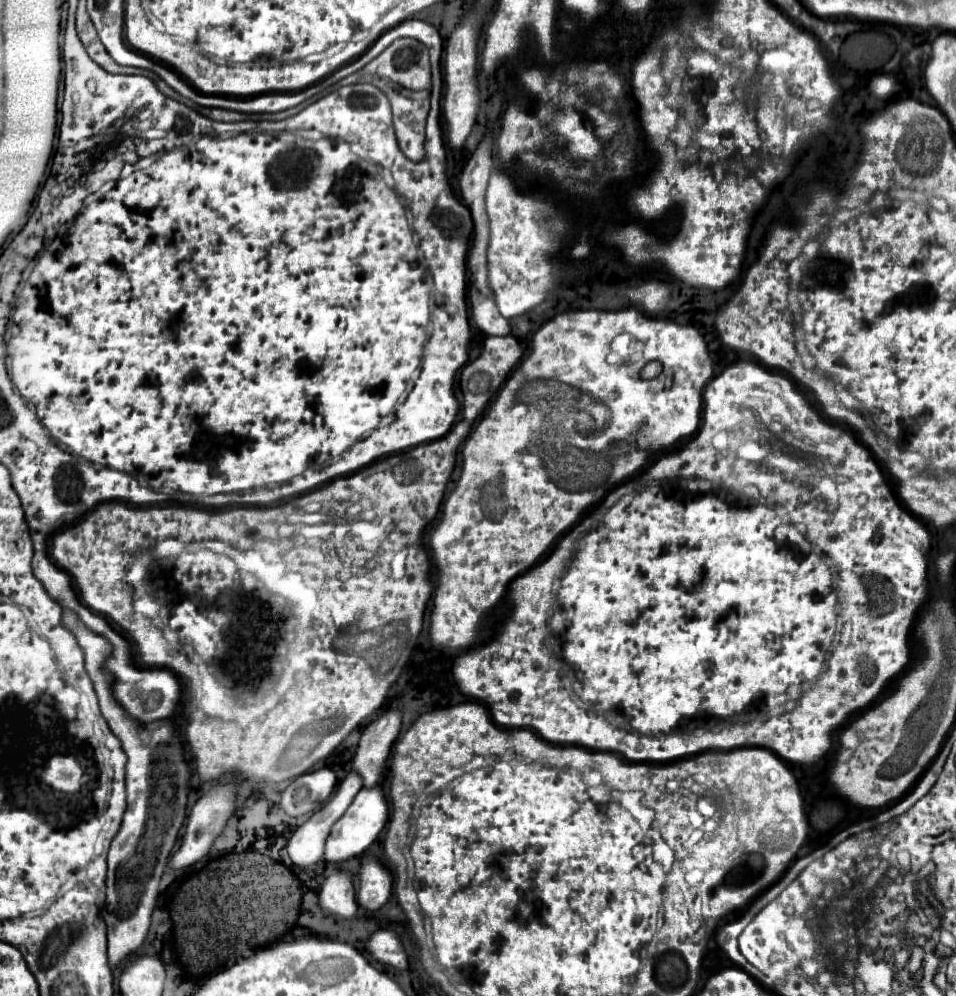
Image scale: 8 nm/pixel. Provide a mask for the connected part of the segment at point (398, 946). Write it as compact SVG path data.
M377 930L369 936L365 950L381 964L393 966L397 970L407 970L407 952L393 930Z

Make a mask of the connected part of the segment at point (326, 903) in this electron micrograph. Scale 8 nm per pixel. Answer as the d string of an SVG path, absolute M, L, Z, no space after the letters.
M345 870L333 872L327 876L321 892L319 892L319 906L323 912L337 916L337 918L355 918L359 912L355 900L355 888L351 874Z

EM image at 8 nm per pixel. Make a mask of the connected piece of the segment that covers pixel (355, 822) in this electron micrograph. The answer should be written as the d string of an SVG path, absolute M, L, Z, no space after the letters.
M375 786L371 790L367 790L367 788L361 790L355 796L355 800L351 802L351 806L347 808L347 812L341 816L341 820L337 820L337 824L333 824L333 828L329 832L329 840L325 844L323 862L325 864L343 864L351 858L359 858L377 840L387 818L389 818L389 806L383 796L383 790L379 786Z

